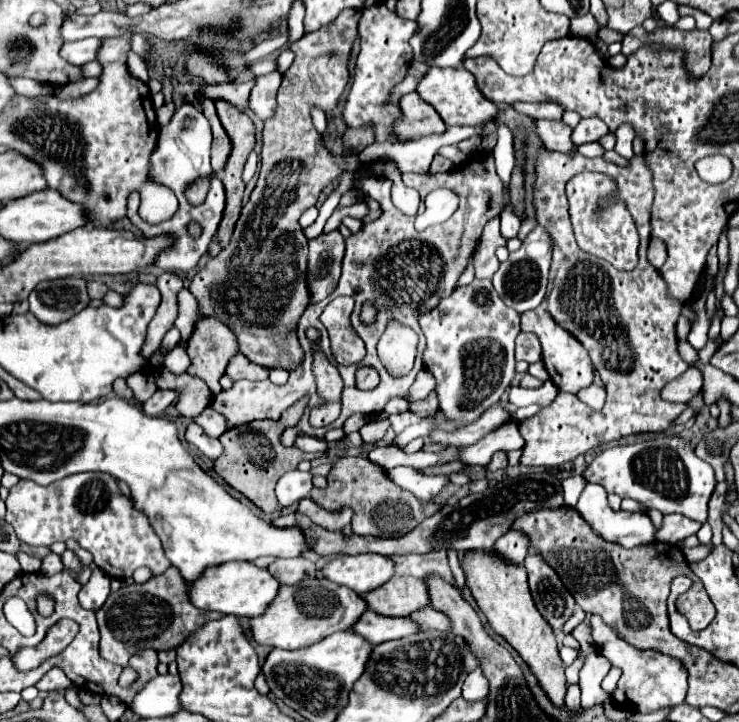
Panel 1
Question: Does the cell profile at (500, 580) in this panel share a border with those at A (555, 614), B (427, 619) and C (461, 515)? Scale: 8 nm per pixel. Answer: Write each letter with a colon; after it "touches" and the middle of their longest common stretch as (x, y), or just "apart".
A: touches (533, 600)
B: apart
C: touches (478, 550)

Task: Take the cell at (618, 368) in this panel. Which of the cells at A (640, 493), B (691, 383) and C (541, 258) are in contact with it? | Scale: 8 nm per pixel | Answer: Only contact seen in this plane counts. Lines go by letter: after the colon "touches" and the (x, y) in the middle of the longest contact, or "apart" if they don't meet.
A: touches (660, 433)
B: touches (668, 383)
C: touches (549, 268)

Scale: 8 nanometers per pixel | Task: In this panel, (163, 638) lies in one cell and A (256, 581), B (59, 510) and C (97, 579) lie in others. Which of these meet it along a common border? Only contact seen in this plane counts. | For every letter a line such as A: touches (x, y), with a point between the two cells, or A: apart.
A: touches (197, 606)
B: touches (161, 572)
C: touches (104, 603)

